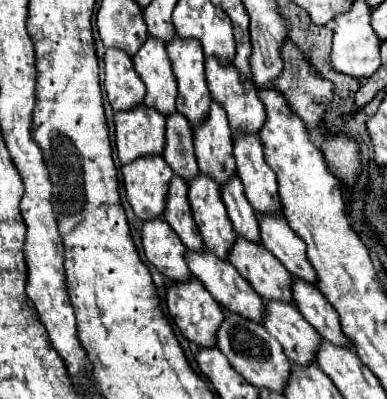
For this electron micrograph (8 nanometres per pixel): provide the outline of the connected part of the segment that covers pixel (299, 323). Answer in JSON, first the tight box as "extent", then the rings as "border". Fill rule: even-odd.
{"extent":[264,302,322,368],"border":[[[268,302],[264,328],[282,344],[284,354],[294,366],[304,368],[316,360],[322,336],[304,320],[294,304]]]}

